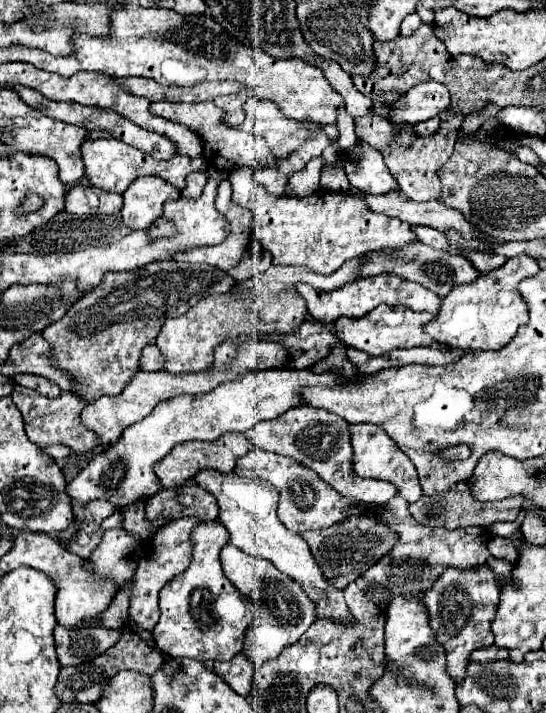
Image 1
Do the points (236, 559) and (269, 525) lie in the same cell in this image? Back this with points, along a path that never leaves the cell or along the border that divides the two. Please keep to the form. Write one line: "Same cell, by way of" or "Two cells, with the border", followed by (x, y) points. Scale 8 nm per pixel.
Two cells, with the border (229, 542), (235, 547), (239, 547), (246, 554), (268, 559), (279, 571), (282, 571), (301, 585), (302, 590), (309, 599)

